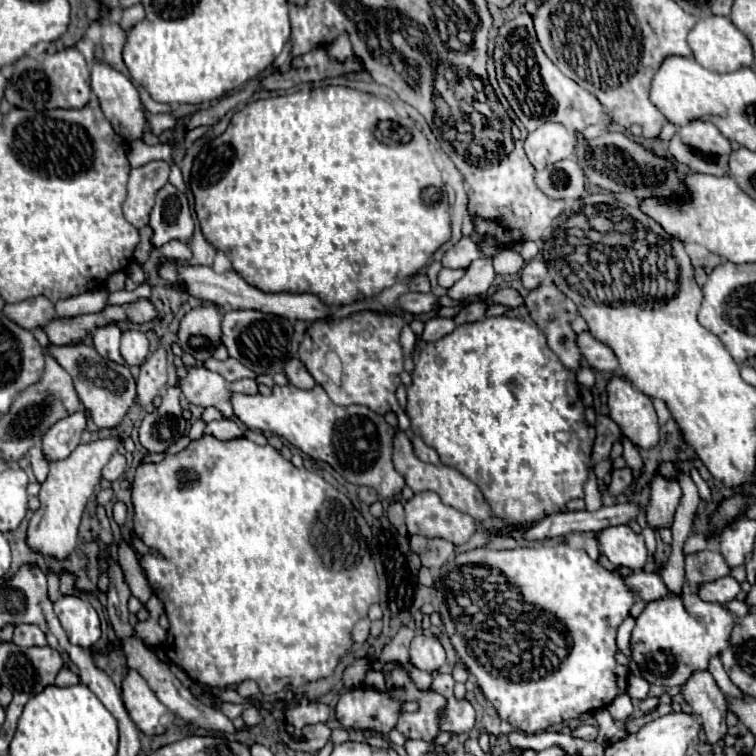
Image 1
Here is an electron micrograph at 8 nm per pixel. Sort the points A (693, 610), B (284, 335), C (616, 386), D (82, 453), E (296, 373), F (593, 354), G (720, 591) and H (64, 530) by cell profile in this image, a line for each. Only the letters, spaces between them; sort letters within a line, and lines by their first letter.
A
B
C
D H
E
F
G

